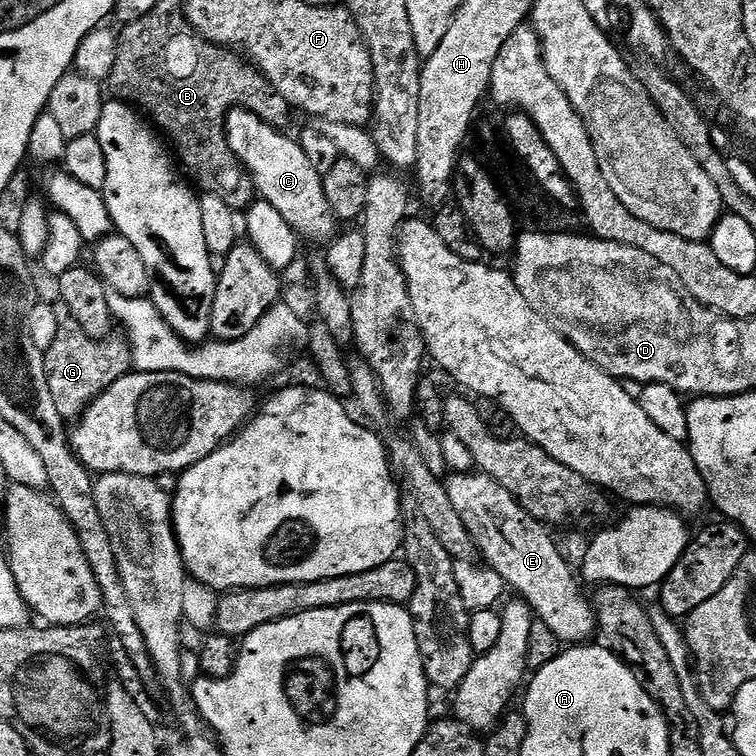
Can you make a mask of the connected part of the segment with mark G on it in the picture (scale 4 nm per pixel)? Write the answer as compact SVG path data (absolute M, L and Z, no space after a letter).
M83 330L76 331L69 336L59 335L52 348L46 352L48 385L61 417L68 422L82 417L111 384L133 371L132 350L124 340L123 344L120 340L97 338Z

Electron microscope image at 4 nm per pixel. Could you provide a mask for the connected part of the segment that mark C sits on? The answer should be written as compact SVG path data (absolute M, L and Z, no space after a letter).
M244 106L234 108L228 115L228 137L236 156L250 173L259 195L285 213L292 228L301 237L324 240L327 236L332 238L337 235L338 217L332 211L332 203L324 189L324 176L320 169L312 165L299 139L292 137L291 140L270 121L263 120L256 110Z

